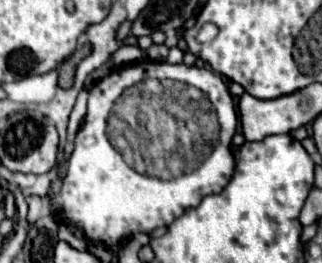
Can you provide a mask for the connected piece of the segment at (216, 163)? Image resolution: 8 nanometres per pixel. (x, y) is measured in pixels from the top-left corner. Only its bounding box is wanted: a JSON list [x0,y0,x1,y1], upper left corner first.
[60,60,239,246]

